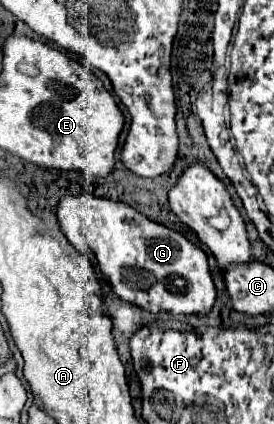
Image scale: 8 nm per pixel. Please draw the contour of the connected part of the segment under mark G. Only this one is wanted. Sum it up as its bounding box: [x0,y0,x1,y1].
[57,194,215,314]

